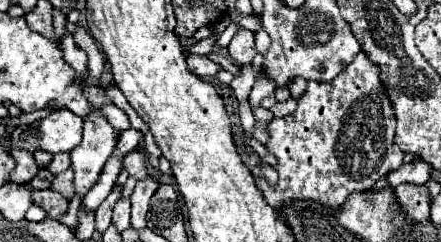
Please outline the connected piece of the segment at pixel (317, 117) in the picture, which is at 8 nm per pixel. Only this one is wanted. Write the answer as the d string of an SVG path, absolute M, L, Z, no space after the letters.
M361 51L355 61L345 67L343 73L339 73L333 81L309 81L305 93L297 99L297 109L291 115L273 119L267 125L269 139L265 147L277 159L277 165L273 169L277 171L279 179L277 185L269 185L265 179L261 179L261 163L255 165L253 175L259 189L263 191L265 201L271 207L285 207L287 201L317 201L321 205L337 209L349 193L369 191L379 177L401 167L403 151L395 143L395 113L379 73L379 65L371 63Z

